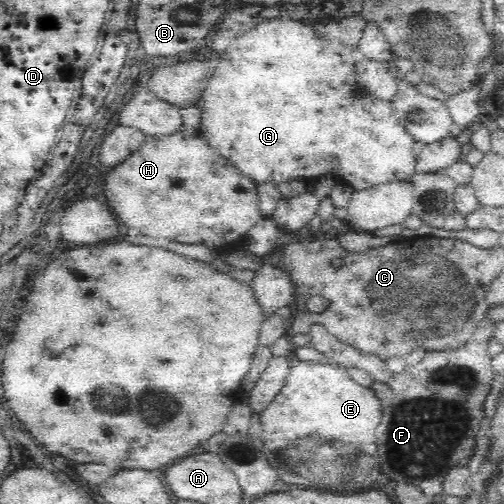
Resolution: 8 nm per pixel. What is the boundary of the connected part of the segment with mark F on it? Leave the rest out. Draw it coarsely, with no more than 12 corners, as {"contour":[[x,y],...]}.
{"contour":[[486,315],[394,373],[375,430],[390,480],[443,495],[494,381]]}

